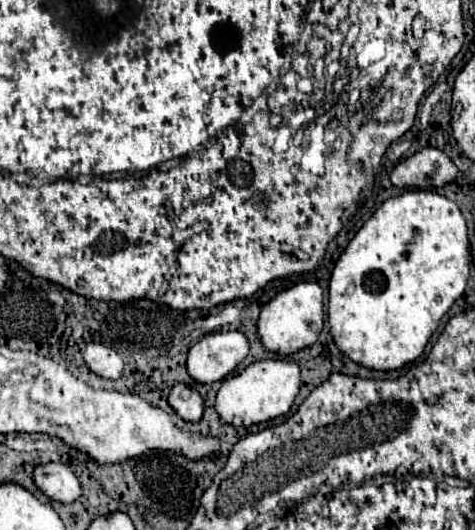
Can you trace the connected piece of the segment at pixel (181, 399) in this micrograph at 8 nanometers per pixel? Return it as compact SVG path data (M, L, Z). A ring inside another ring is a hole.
M175 384L169 394L169 406L185 422L199 422L203 416L203 398L201 394L187 384Z

